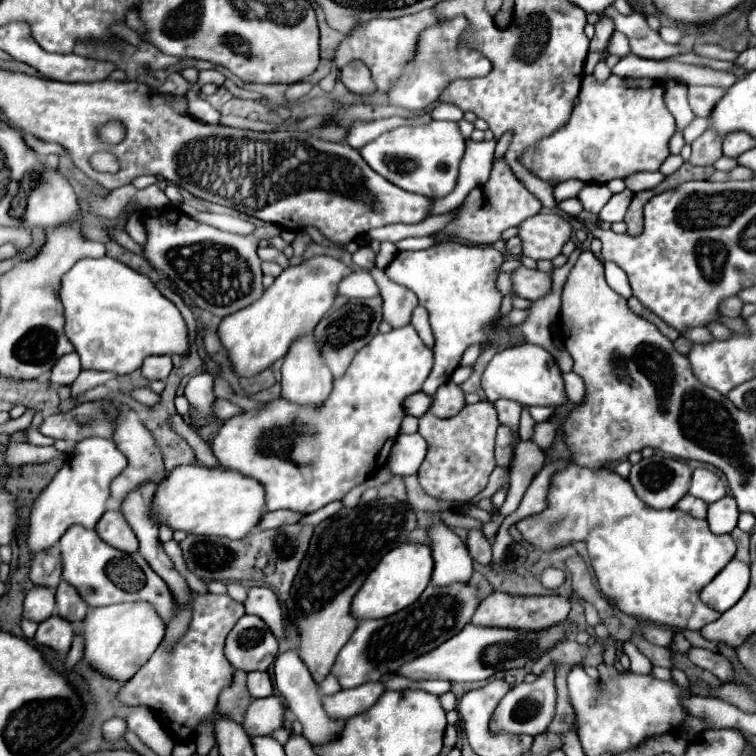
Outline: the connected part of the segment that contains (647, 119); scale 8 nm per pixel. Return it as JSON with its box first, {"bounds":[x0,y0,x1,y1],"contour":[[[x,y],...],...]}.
{"bounds":[522,75,676,183],"contour":[[[592,75],[582,81],[580,103],[574,107],[572,117],[564,129],[546,137],[522,155],[522,163],[540,179],[560,183],[566,179],[582,179],[586,183],[606,183],[610,179],[626,179],[638,171],[658,171],[662,161],[670,155],[668,141],[676,131],[676,121],[664,105],[664,85],[656,79],[624,79],[610,75],[604,83],[596,83]]]}

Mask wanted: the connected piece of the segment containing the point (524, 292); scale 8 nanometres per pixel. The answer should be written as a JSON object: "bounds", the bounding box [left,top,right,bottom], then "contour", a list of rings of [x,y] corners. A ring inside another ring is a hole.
{"bounds":[512,265,550,301],"contour":[[[520,265],[518,269],[512,271],[512,293],[514,295],[528,299],[528,301],[536,301],[536,299],[544,297],[548,291],[550,291],[548,273],[534,271],[524,265]]]}

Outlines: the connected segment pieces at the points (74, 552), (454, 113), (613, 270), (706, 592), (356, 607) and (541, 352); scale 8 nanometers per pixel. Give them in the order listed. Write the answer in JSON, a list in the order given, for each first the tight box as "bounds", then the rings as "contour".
[{"bounds":[58,525,176,625],"contour":[[[80,525],[68,529],[68,533],[64,533],[58,545],[62,555],[62,579],[80,593],[88,607],[104,607],[126,601],[146,601],[156,609],[156,613],[162,617],[166,625],[176,615],[176,599],[172,597],[170,587],[158,573],[152,571],[152,567],[144,561],[140,553],[126,555],[106,545],[94,533],[94,529],[80,529]]]},{"bounds":[432,103,462,121],"contour":[[[438,103],[432,111],[432,119],[440,121],[460,121],[462,119],[462,109],[458,109],[452,103]]]},{"bounds":[604,263,632,299],"contour":[[[604,263],[604,267],[606,267],[606,281],[608,281],[608,285],[610,285],[618,295],[622,295],[624,299],[632,297],[632,289],[630,289],[630,283],[628,283],[626,273],[624,273],[620,267],[616,267],[614,263]]]},{"bounds":[700,558,749,613],"contour":[[[732,558],[732,561],[714,577],[714,581],[706,589],[702,589],[700,599],[708,607],[724,613],[728,607],[736,605],[749,583],[749,565]]]},{"bounds":[352,543,432,621],"contour":[[[402,543],[388,551],[376,569],[366,577],[364,585],[352,599],[352,617],[362,621],[362,619],[384,619],[390,617],[404,607],[412,605],[422,591],[426,589],[428,581],[432,575],[432,555],[428,545],[422,543]]]},{"bounds":[482,343,568,407],"contour":[[[530,343],[500,349],[482,373],[482,389],[490,403],[498,399],[510,399],[524,407],[532,407],[532,405],[562,407],[568,403],[564,379],[558,363],[546,349]]]}]

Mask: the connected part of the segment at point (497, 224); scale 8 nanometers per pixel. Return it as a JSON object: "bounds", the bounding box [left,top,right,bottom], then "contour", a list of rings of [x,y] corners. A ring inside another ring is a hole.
{"bounds":[440,157,542,245],"contour":[[[500,157],[492,165],[490,179],[484,185],[474,187],[462,205],[452,209],[452,221],[440,231],[444,237],[460,237],[474,245],[490,245],[500,239],[500,233],[508,227],[516,227],[524,219],[536,215],[542,209],[542,203],[538,197],[528,193],[524,183],[512,173],[506,159]]]}

